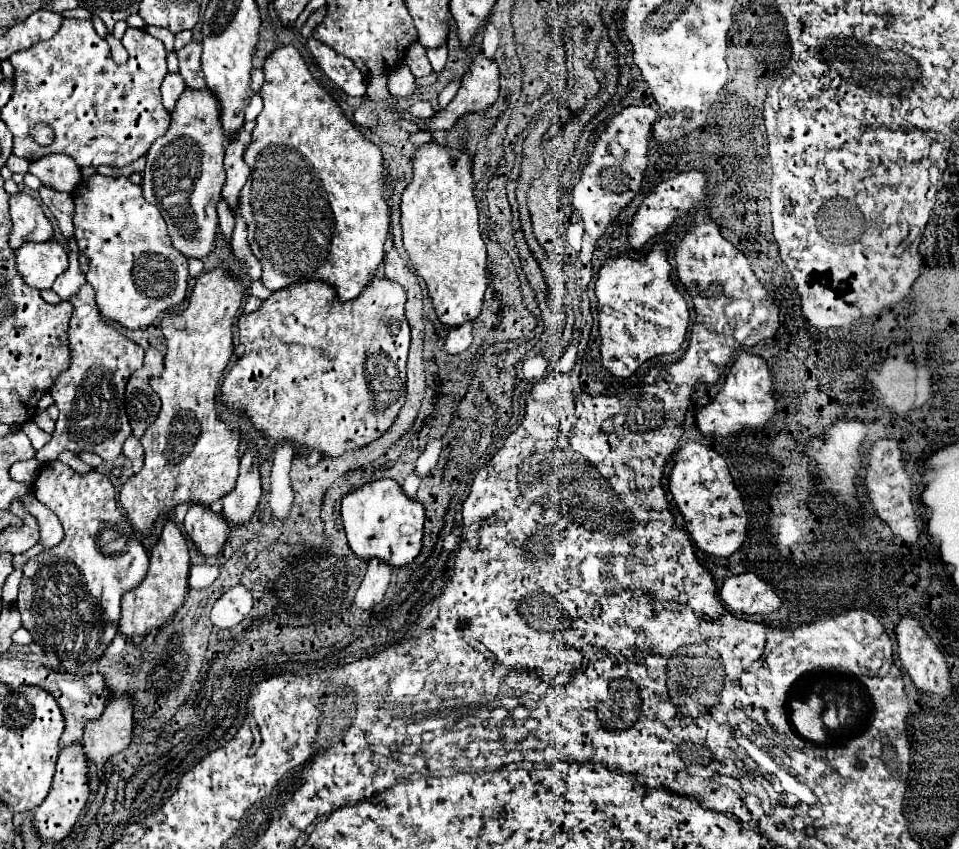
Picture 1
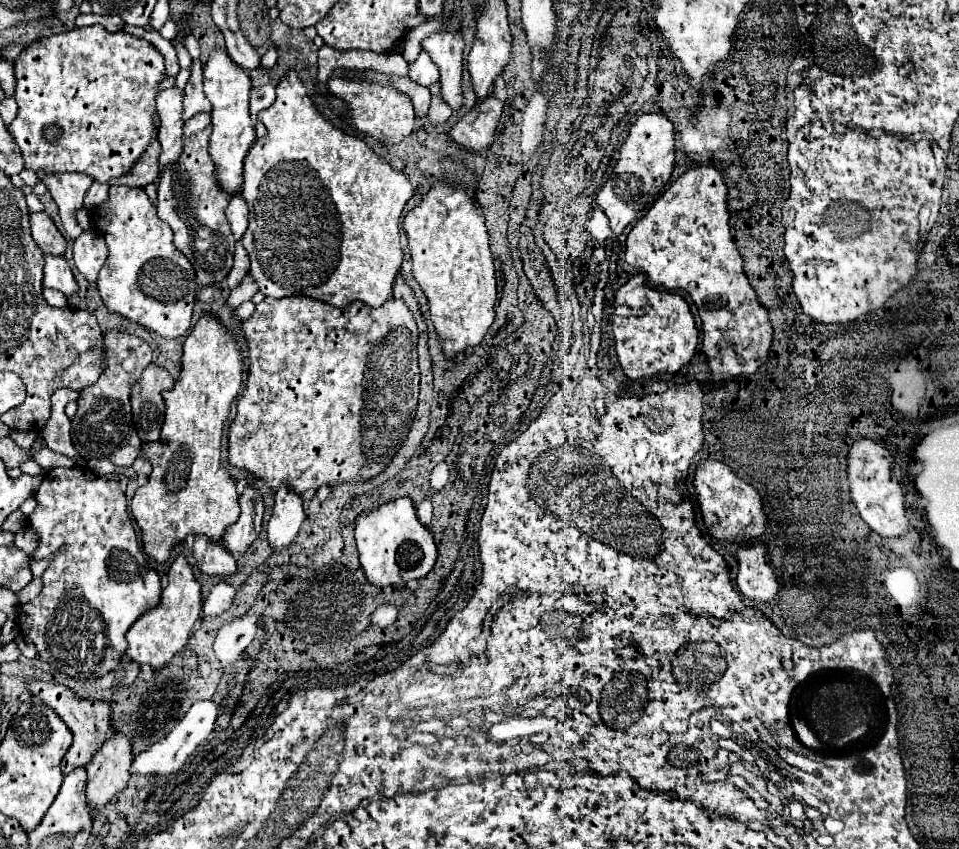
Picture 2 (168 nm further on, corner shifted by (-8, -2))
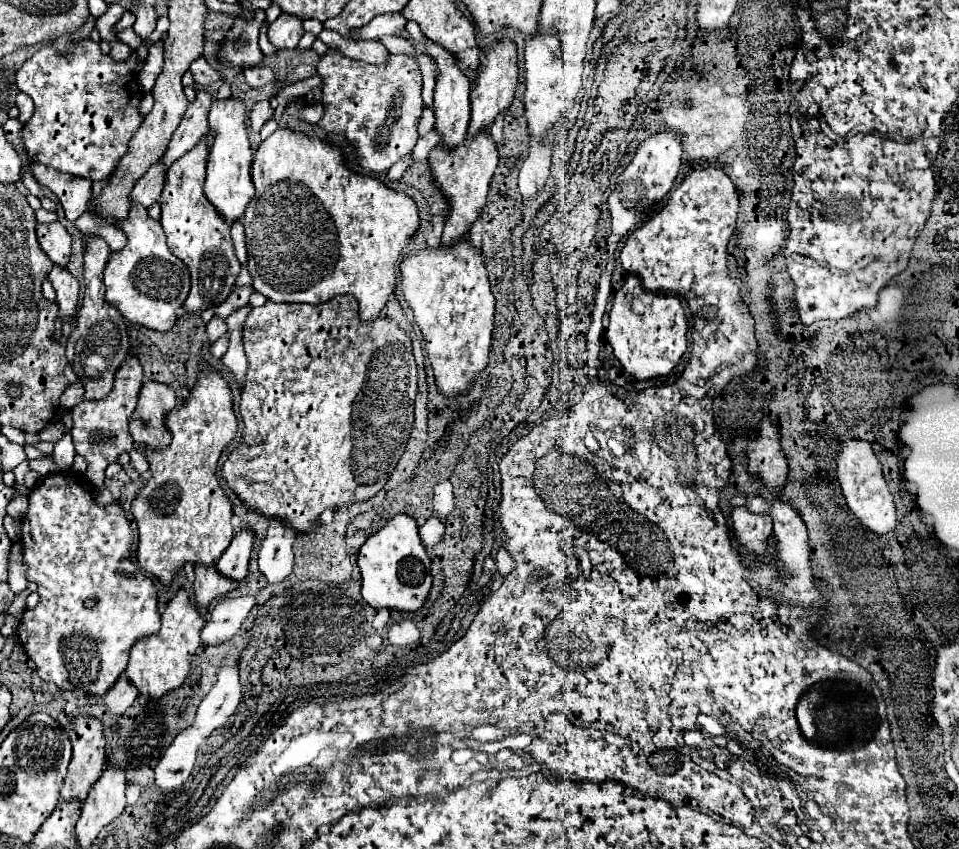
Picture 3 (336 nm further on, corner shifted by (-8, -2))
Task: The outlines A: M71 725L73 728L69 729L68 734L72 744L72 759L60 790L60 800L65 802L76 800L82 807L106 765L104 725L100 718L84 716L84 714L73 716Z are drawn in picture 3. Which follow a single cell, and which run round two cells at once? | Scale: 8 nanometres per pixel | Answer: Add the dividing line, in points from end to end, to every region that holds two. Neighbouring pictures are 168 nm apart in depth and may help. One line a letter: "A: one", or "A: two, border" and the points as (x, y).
A: one

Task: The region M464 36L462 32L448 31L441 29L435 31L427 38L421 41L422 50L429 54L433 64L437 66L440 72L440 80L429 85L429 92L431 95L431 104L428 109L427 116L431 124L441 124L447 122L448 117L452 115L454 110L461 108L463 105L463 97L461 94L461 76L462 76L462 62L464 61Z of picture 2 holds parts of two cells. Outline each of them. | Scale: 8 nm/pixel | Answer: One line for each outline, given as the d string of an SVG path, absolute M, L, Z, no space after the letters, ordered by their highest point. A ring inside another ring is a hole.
M441 29L421 41L422 50L429 54L433 64L439 69L441 97L454 110L463 105L461 76L465 46L460 30Z
M438 80L436 83L429 85L429 92L431 95L431 104L428 109L427 116L431 124L441 124L447 122L448 117L452 115L454 109L443 100L441 97L441 82Z

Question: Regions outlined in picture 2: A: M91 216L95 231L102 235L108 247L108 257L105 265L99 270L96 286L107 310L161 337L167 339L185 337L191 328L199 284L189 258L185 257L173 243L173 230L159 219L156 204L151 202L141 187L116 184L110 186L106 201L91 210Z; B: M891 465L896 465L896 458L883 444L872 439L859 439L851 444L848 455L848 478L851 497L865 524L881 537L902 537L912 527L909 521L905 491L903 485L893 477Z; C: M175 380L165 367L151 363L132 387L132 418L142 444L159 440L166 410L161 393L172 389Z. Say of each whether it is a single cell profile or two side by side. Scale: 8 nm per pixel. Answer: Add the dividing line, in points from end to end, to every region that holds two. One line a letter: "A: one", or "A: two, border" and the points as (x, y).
A: one
B: one
C: one

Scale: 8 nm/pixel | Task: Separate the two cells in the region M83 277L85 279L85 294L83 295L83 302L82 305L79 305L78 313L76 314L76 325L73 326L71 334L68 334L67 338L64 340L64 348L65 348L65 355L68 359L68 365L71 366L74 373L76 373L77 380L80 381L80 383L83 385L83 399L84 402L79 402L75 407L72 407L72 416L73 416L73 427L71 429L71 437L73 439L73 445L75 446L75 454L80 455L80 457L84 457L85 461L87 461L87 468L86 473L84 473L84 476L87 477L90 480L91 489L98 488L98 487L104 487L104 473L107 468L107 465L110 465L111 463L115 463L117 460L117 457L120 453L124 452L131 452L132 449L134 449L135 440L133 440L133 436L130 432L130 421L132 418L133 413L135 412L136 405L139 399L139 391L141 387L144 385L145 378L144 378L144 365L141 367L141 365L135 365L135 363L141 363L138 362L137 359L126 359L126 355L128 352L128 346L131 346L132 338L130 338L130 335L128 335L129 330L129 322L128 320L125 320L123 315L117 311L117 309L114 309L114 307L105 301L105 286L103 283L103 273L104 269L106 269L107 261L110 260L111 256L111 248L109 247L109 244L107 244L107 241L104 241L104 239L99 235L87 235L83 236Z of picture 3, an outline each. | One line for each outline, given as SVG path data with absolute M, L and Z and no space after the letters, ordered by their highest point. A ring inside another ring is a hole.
M87 235L83 236L82 249L85 294L76 314L76 325L64 340L64 348L68 365L83 385L83 399L94 403L105 400L111 393L116 371L126 359L132 338L128 335L128 320L105 301L103 273L112 252L109 244L99 235Z
M137 359L124 360L121 367L116 371L113 388L105 400L94 403L84 400L84 402L79 402L75 407L72 407L73 427L71 437L75 446L75 454L84 457L85 461L87 461L84 476L90 480L91 489L104 487L104 473L107 465L115 463L120 453L131 452L134 449L135 440L133 440L130 432L130 421L136 409L139 391L145 382L144 365L141 367L141 365L135 365L135 363L141 362L138 362Z

